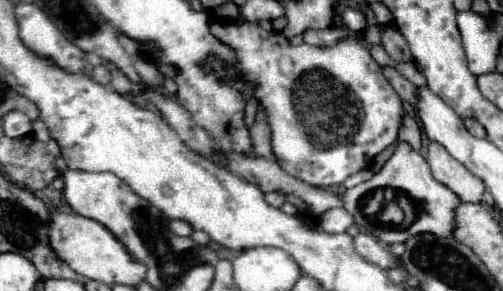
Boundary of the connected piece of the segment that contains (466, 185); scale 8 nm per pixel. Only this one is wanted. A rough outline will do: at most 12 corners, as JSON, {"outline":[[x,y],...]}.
{"outline":[[431,142],[427,162],[437,182],[461,202],[481,202],[485,184]]}

